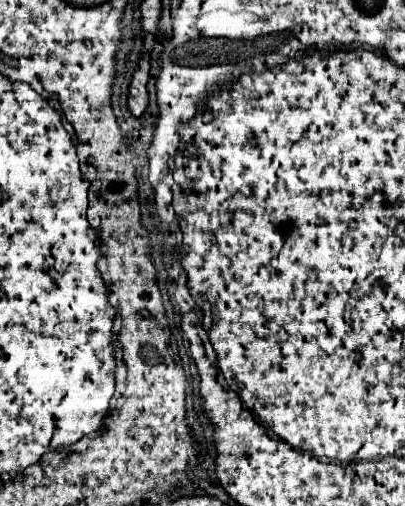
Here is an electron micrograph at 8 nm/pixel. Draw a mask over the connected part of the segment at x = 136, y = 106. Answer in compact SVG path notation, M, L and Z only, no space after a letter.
M134 70L132 74L132 82L128 86L128 110L138 118L146 106L148 106L148 90L146 90L146 82L148 82L148 72L150 70Z

